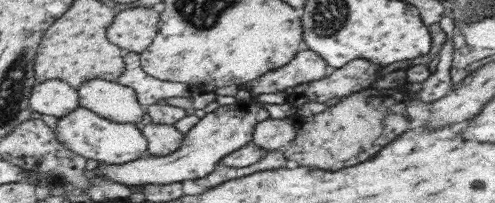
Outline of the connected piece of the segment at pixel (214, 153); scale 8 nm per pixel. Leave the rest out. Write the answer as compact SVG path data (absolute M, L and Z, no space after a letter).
M251 99L248 101L236 100L235 103L226 106L219 102L216 109L204 114L188 130L183 136L183 145L173 154L162 157L147 154L143 158L127 163L97 163L92 165L90 174L126 186L167 185L182 182L185 179L196 180L209 175L221 157L226 157L229 153L249 144L254 125L267 118L267 111Z

